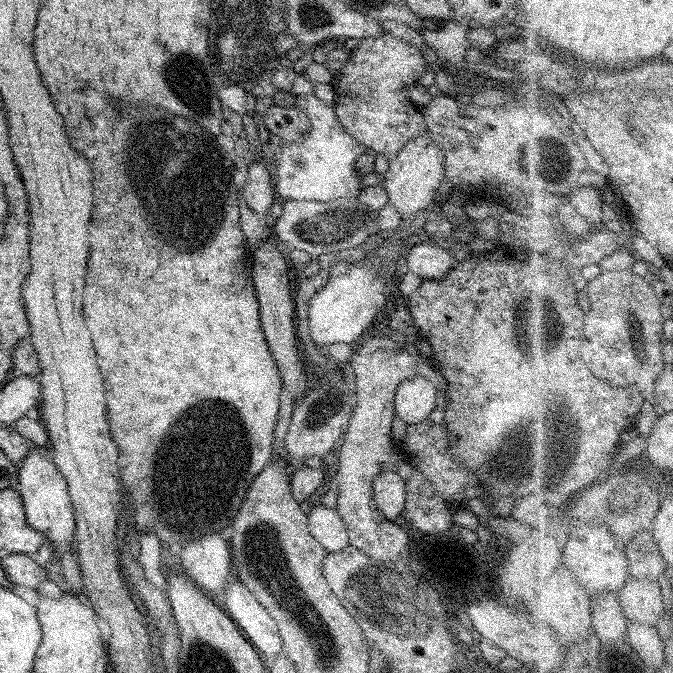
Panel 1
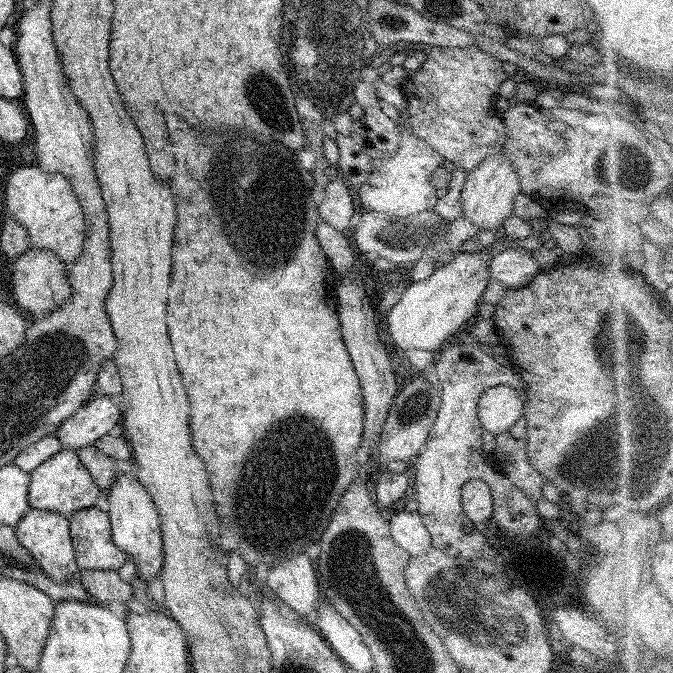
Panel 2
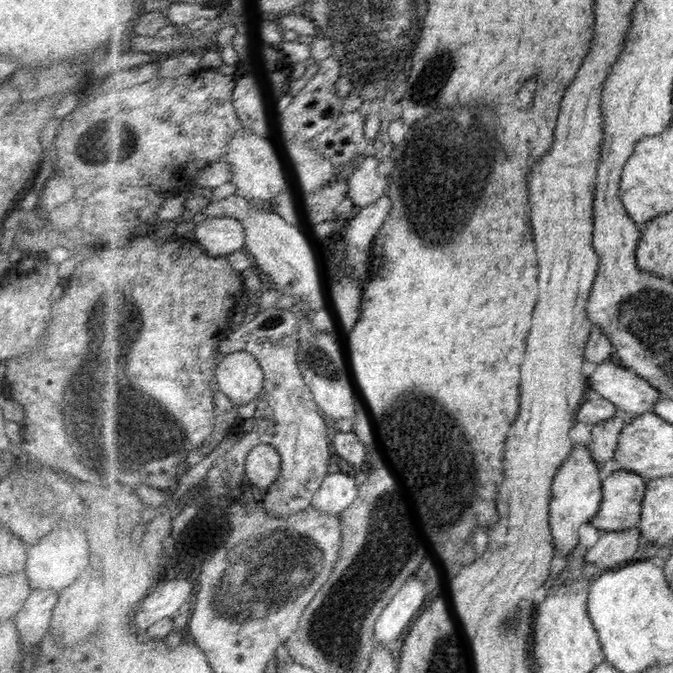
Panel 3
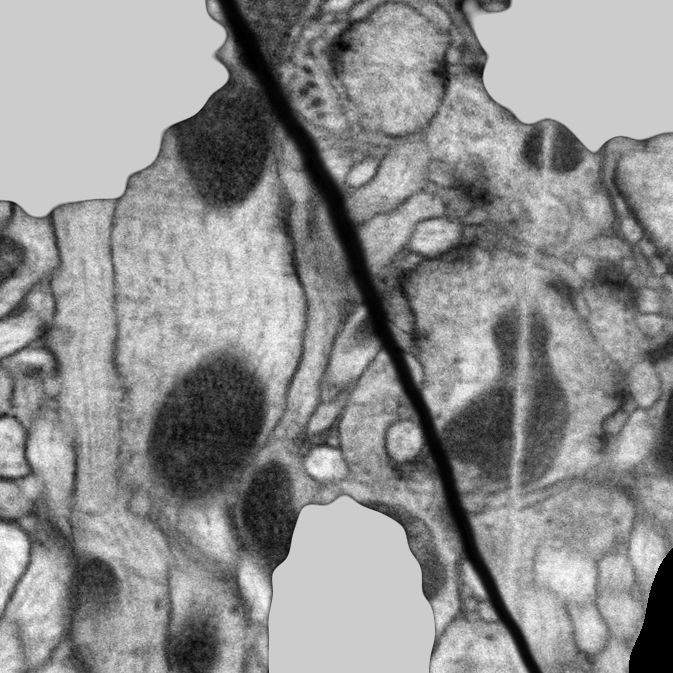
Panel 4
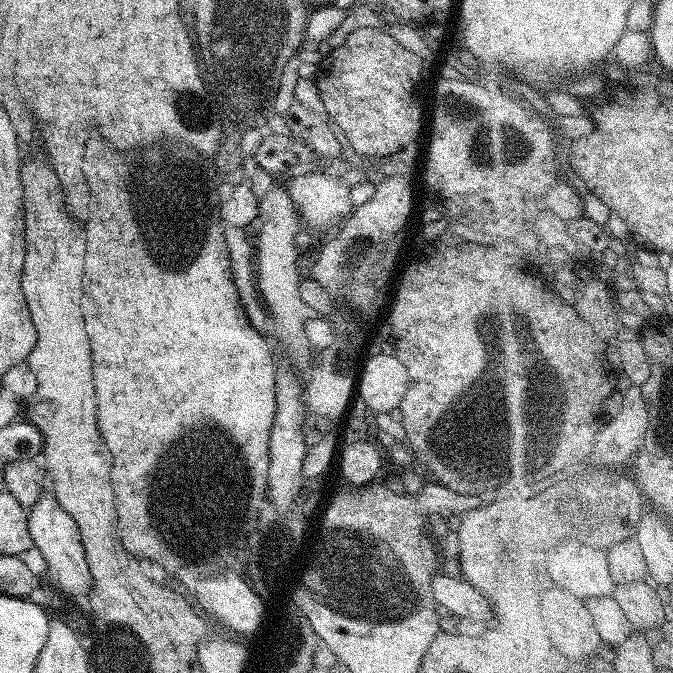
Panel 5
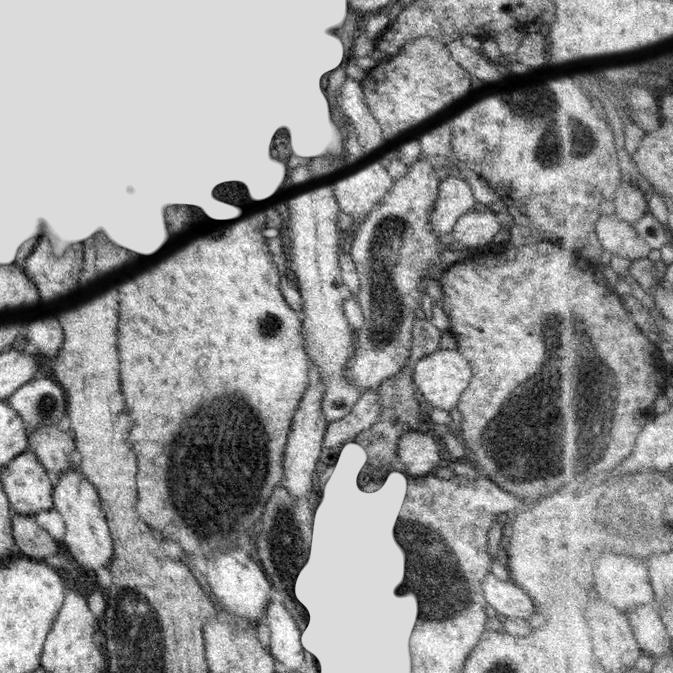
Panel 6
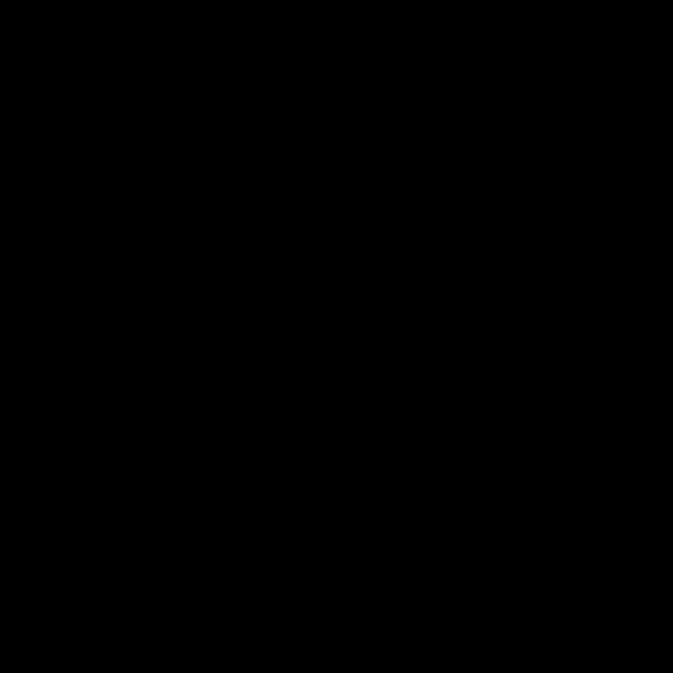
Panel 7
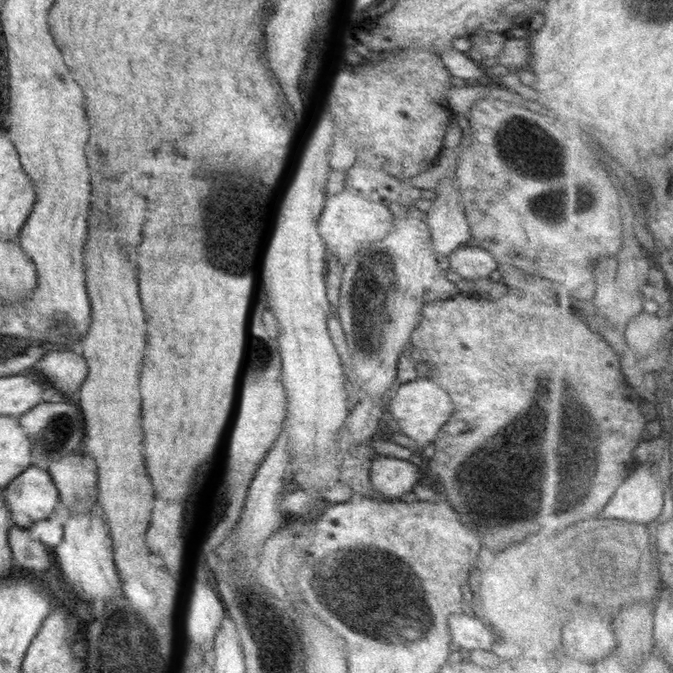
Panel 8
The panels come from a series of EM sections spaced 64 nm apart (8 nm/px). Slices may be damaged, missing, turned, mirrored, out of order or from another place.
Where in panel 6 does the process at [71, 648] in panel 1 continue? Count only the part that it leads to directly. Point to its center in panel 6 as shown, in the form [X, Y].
[71, 657]

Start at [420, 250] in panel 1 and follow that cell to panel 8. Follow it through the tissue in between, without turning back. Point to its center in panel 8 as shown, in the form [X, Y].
[473, 262]

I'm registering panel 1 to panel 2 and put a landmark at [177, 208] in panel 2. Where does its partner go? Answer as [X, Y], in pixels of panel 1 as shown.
[96, 195]

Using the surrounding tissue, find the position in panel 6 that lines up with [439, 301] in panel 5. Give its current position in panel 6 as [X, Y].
[507, 297]

